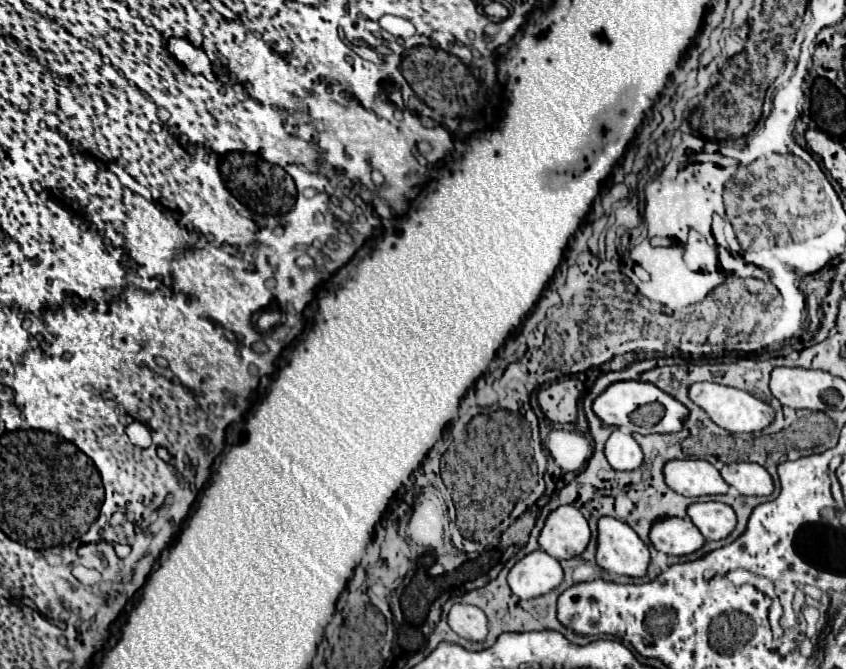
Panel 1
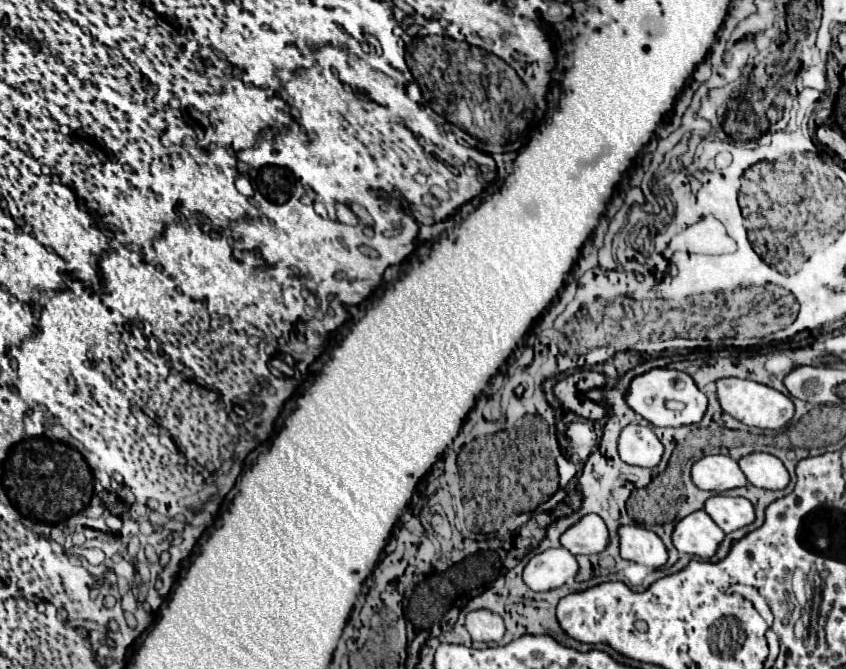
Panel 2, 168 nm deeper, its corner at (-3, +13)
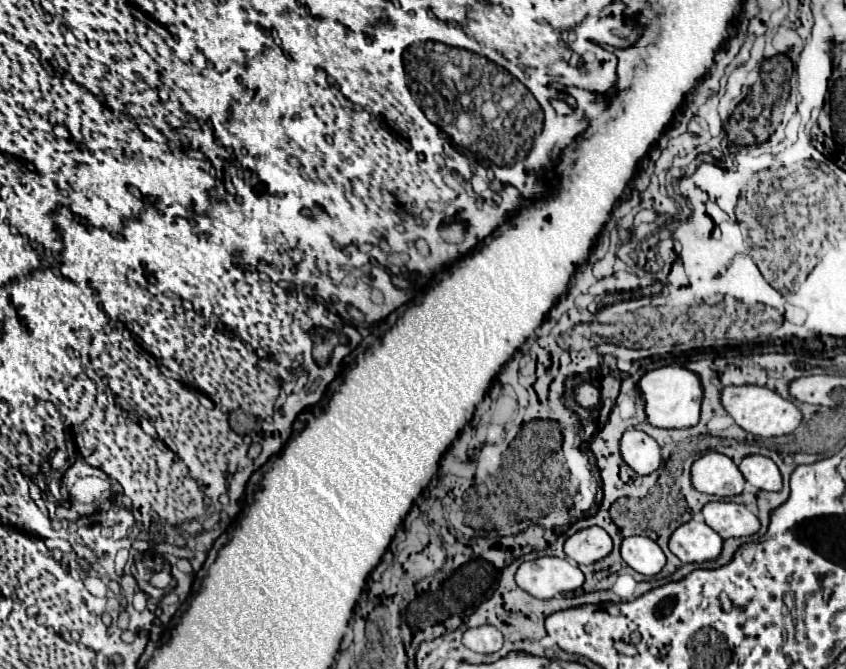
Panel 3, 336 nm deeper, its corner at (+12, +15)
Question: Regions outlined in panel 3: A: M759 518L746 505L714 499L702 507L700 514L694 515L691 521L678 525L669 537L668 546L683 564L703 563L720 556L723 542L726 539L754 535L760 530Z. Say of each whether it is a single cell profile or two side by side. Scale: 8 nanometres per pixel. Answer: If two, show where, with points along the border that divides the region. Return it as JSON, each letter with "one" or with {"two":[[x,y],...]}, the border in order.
{"A":{"two":[[701,513],[703,519],[723,540]]}}

